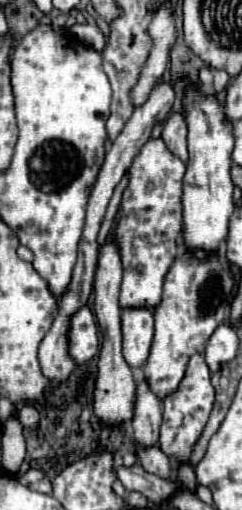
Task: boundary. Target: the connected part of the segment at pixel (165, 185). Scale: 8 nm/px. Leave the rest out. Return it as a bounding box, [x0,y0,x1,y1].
[115,139,185,309]

